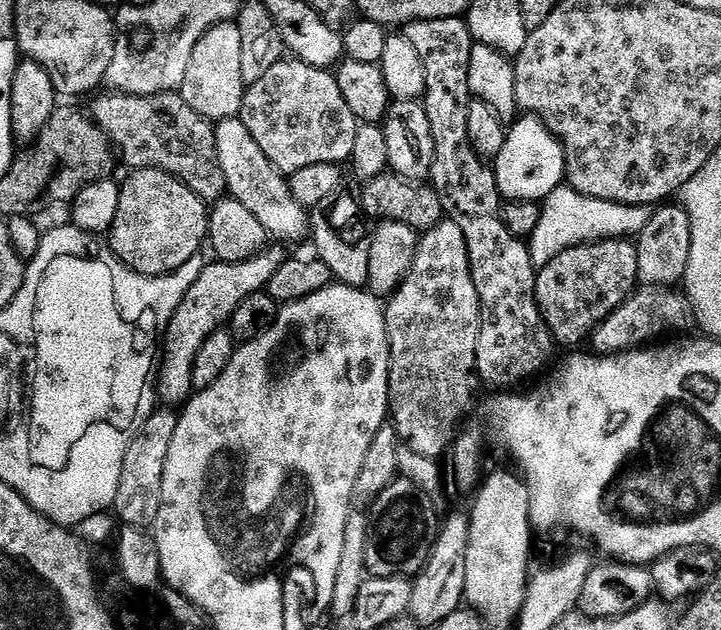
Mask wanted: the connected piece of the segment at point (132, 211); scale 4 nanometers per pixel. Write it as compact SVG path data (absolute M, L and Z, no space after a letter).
M138 168L131 173L132 177L128 181L120 184L120 197L118 198L118 214L112 223L112 231L110 233L110 247L112 252L118 259L124 263L133 272L137 272L139 276L170 276L179 273L179 268L184 268L196 256L196 251L200 247L205 247L208 239L208 217L210 208L205 201L198 198L198 194L194 194L194 190L190 190L178 178L174 178L170 174L166 174L160 168Z

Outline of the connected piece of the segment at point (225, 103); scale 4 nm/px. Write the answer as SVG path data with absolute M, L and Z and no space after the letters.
M225 22L202 31L191 45L186 62L186 78L182 78L180 97L203 120L219 122L239 117L246 85L242 78L242 30L239 23Z

